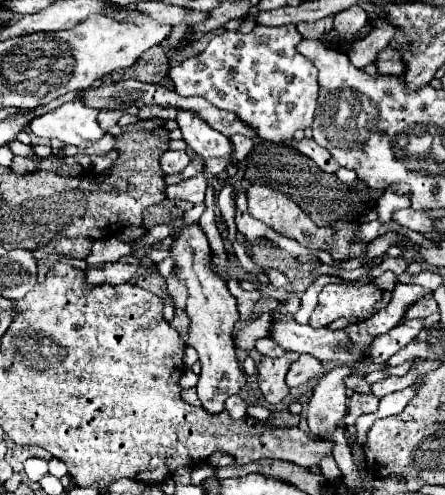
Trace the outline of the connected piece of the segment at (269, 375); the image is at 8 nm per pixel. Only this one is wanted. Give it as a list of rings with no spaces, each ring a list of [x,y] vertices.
[[[287,352],[281,358],[263,358],[257,364],[257,382],[269,404],[277,404],[289,394],[289,386],[285,386],[285,374],[291,362],[295,362],[297,358],[297,352]]]

